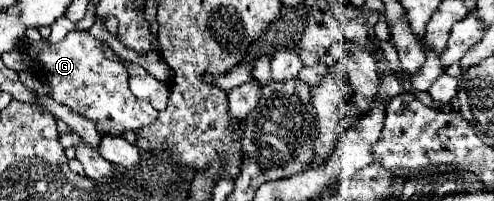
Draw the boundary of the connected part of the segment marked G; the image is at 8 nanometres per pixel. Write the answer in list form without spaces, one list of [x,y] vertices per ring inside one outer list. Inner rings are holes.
[[[71,30],[57,44],[47,44],[47,40],[31,42],[27,38],[21,38],[17,46],[21,50],[35,48],[39,58],[37,70],[49,84],[51,98],[67,106],[71,112],[101,126],[103,134],[123,138],[129,130],[141,130],[157,120],[157,110],[149,102],[143,102],[131,94],[127,84],[127,66],[121,60],[105,58],[105,40],[91,36],[87,30]]]

